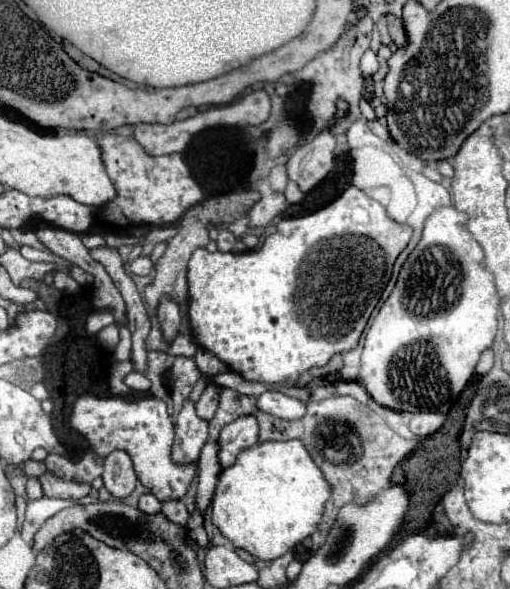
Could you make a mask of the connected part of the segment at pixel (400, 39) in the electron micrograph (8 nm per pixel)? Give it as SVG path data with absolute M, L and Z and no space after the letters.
M386 16L388 20L388 32L394 40L396 46L404 46L406 44L406 32L404 32L404 24L400 18L392 18L392 16Z

